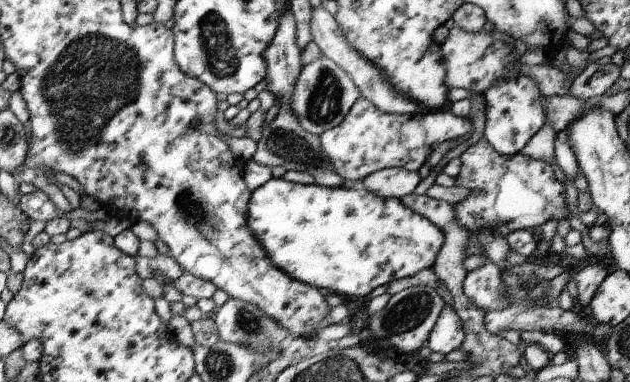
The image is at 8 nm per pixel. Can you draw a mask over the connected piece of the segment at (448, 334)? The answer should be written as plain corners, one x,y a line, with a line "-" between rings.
445,304
435,322
425,346
432,352
443,354
460,349
464,340
461,318
451,304

